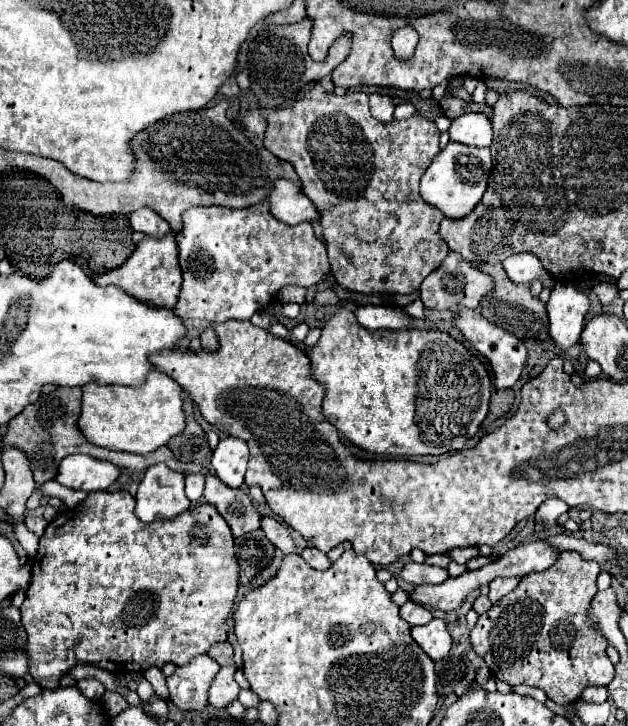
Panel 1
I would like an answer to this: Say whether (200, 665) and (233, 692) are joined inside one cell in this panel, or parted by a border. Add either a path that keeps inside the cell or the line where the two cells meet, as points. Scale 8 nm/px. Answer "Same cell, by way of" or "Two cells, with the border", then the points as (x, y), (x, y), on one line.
Two cells, with the border (209, 705), (209, 688), (211, 687), (211, 684), (213, 683), (215, 676), (218, 676), (219, 670), (222, 667)

